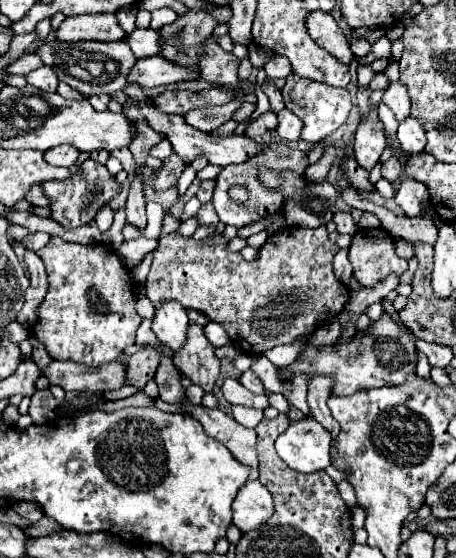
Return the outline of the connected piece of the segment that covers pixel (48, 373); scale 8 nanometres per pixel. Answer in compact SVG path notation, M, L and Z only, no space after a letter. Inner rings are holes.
M52 360L42 376L48 378L50 384L64 388L66 392L108 392L124 386L124 370L126 366L114 360L112 364L104 364L104 368L80 368L78 364L64 364Z

